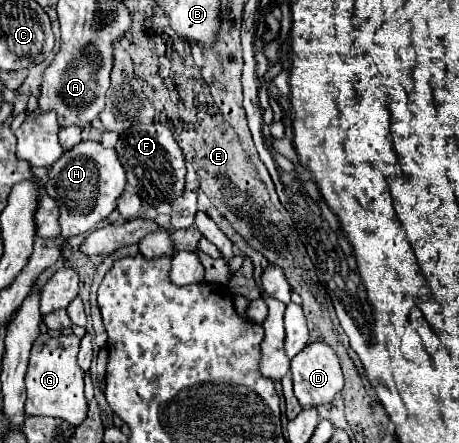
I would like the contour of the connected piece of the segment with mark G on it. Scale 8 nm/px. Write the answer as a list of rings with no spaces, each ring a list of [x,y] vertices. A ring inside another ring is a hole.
[[[41,334],[31,348],[31,358],[25,374],[27,386],[27,416],[61,416],[69,424],[81,424],[87,418],[87,398],[83,392],[83,370],[77,364],[79,338],[75,334]]]

